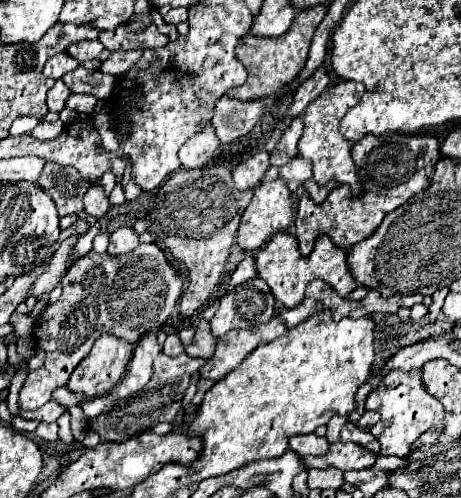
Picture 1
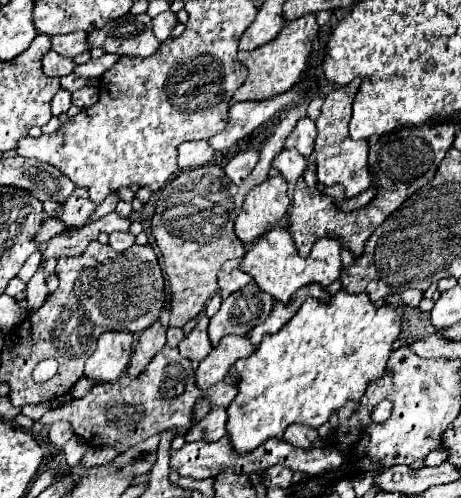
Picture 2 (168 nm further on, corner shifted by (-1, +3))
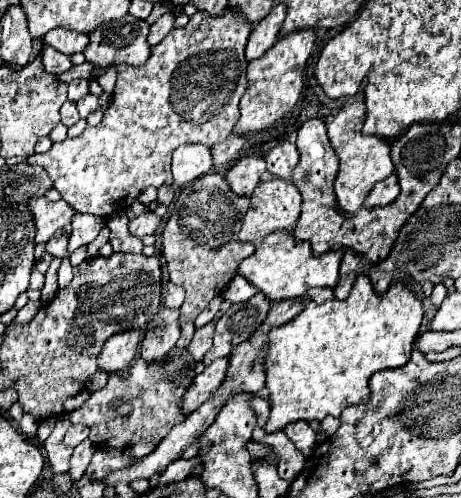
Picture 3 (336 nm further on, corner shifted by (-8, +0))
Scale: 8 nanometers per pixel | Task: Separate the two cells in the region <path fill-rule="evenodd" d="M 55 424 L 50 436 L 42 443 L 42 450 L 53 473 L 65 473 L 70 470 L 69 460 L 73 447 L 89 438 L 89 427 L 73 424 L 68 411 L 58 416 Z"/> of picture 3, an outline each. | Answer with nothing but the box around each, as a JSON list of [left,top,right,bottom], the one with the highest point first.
[[42,411,73,473],[63,424,89,448]]

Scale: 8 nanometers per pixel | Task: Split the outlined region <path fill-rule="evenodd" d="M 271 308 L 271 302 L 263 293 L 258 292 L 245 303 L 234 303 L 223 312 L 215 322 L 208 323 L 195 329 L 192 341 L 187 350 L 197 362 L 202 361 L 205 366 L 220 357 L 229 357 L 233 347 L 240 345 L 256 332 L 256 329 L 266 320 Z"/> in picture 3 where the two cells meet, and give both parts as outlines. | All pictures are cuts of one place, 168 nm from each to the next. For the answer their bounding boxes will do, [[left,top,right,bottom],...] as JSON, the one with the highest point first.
[[203,292,271,365],[187,322,215,362]]

